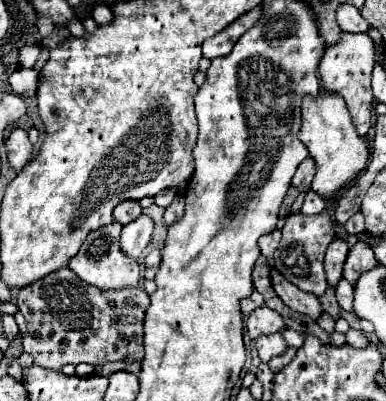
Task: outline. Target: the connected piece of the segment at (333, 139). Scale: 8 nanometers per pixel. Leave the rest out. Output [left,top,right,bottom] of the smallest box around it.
[298,87,368,199]

